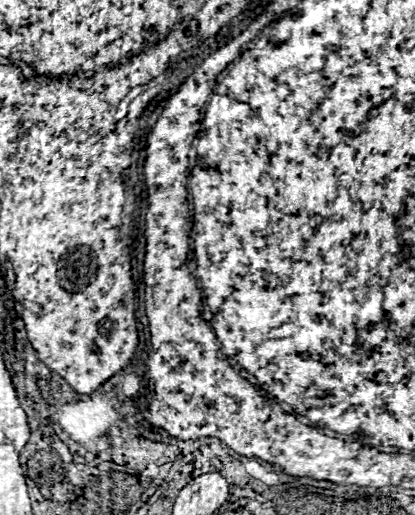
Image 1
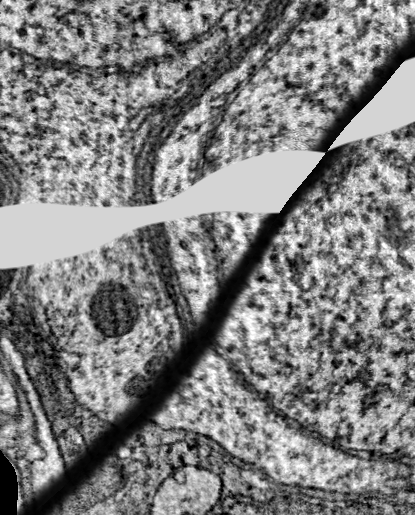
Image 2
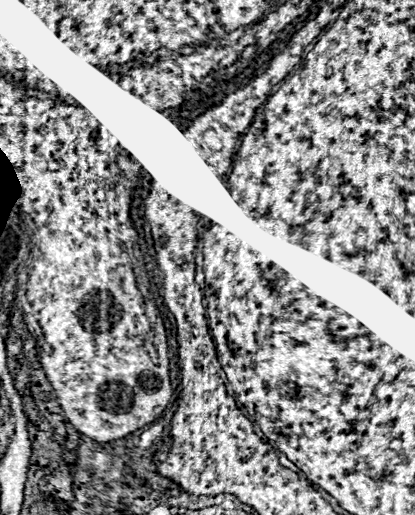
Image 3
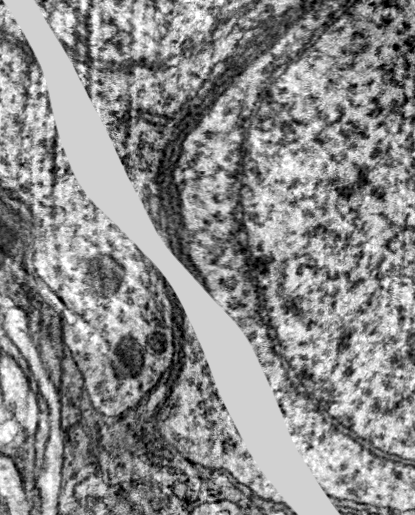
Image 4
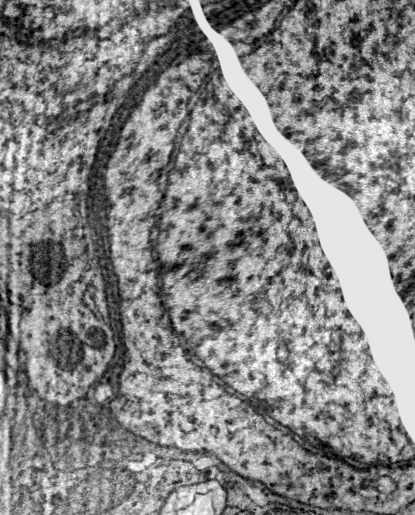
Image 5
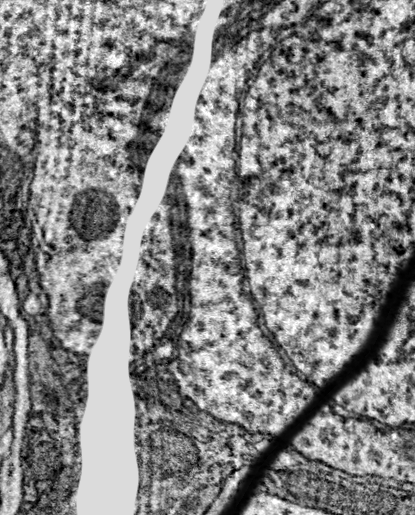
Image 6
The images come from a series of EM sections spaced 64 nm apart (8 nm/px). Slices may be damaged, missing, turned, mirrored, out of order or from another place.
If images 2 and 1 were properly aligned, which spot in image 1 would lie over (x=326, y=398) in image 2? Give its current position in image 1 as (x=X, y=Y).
(x=337, y=396)

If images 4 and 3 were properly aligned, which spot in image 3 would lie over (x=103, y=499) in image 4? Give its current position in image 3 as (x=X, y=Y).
(x=79, y=510)

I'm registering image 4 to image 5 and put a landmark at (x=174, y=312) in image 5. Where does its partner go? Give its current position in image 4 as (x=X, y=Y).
(x=269, y=307)

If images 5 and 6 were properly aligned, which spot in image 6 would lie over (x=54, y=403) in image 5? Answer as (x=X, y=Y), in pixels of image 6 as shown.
(x=77, y=353)

